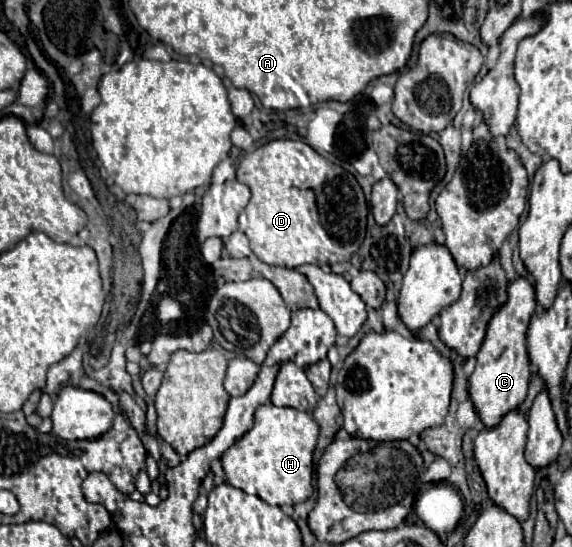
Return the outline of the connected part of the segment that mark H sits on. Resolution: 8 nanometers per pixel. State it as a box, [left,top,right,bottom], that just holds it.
[221,404,319,506]

